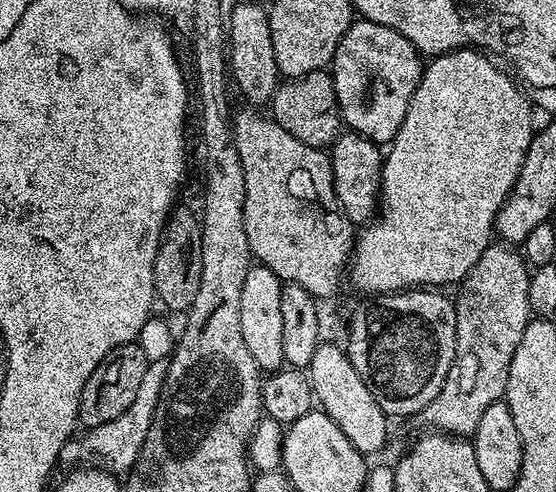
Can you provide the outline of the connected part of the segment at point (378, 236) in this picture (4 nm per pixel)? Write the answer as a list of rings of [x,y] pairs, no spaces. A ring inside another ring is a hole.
[[[458,48],[454,52],[445,52],[444,55],[427,61],[422,78],[414,90],[414,98],[410,98],[406,118],[402,118],[402,126],[392,139],[384,156],[384,165],[380,175],[378,215],[359,229],[350,253],[350,284],[352,280],[353,286],[358,291],[372,292],[371,294],[391,294],[401,290],[420,290],[425,286],[440,286],[436,284],[459,285],[468,271],[482,258],[488,245],[493,243],[496,215],[500,207],[504,205],[506,197],[512,193],[512,187],[518,178],[522,162],[526,162],[526,150],[530,150],[530,142],[534,135],[534,127],[532,128],[534,105],[531,99],[526,95],[525,89],[507,71],[504,73],[495,63],[499,64],[491,55],[475,48]]]

